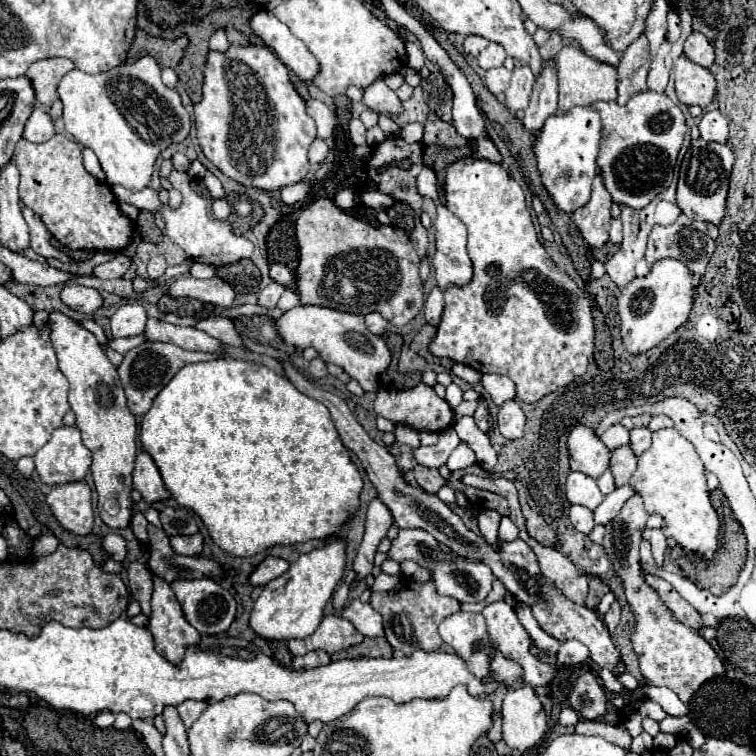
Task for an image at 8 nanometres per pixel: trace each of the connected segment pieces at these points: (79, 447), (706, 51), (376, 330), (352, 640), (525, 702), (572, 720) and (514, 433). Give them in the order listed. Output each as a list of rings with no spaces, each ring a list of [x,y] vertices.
[[[61,426],[53,438],[33,456],[35,468],[45,484],[65,484],[83,480],[91,466],[91,452],[81,442],[77,426]]]
[[[693,32],[687,42],[685,42],[685,56],[689,60],[693,60],[695,64],[703,66],[703,68],[709,68],[715,60],[715,52],[713,52],[713,46],[709,44],[709,40],[701,34],[701,32]]]
[[[371,312],[371,314],[367,314],[365,316],[365,324],[367,324],[367,328],[373,332],[373,334],[385,334],[385,330],[387,330],[387,326],[389,326],[389,322],[379,314],[379,312]]]
[[[327,614],[311,636],[301,638],[301,640],[293,638],[287,642],[287,646],[289,646],[291,654],[295,654],[295,656],[303,656],[303,654],[307,654],[311,650],[319,650],[319,648],[325,650],[327,654],[333,654],[333,652],[349,648],[361,640],[363,640],[363,634],[357,632],[349,620],[335,616],[335,614]]]
[[[531,686],[511,690],[503,700],[503,740],[515,750],[533,748],[547,732],[545,710]]]
[[[563,708],[561,710],[561,714],[559,714],[559,724],[561,726],[575,726],[579,722],[579,716],[577,716],[577,712],[573,712],[573,708]]]
[[[507,400],[507,402],[503,402],[503,406],[499,406],[497,426],[499,426],[499,432],[509,440],[523,436],[525,416],[523,416],[521,406],[515,400]]]

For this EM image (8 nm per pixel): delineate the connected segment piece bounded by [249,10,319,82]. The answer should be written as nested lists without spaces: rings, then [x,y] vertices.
[[[261,10],[249,20],[249,24],[253,32],[261,36],[263,42],[269,48],[273,48],[273,52],[281,58],[281,62],[287,68],[291,68],[303,82],[315,80],[319,72],[317,58],[309,52],[309,48],[305,48],[301,40],[297,40],[297,36],[289,32],[289,28],[283,22],[275,18],[273,12]]]

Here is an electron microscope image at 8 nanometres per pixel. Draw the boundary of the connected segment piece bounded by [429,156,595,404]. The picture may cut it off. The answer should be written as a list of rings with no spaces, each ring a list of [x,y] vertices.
[[[461,158],[447,168],[445,176],[447,208],[467,226],[469,258],[473,262],[473,278],[465,286],[451,284],[445,290],[445,310],[437,326],[437,334],[429,344],[429,352],[437,358],[467,364],[481,374],[493,372],[509,376],[517,386],[517,398],[537,402],[545,394],[555,392],[577,376],[581,376],[593,358],[593,306],[589,296],[561,272],[539,244],[531,214],[525,206],[521,186],[511,180],[501,164],[481,158]]]

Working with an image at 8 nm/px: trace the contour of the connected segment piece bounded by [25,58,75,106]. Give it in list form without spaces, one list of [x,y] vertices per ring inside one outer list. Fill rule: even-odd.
[[[47,58],[29,66],[27,78],[33,84],[35,100],[43,106],[51,106],[57,100],[57,82],[71,70],[75,64],[67,58]]]

